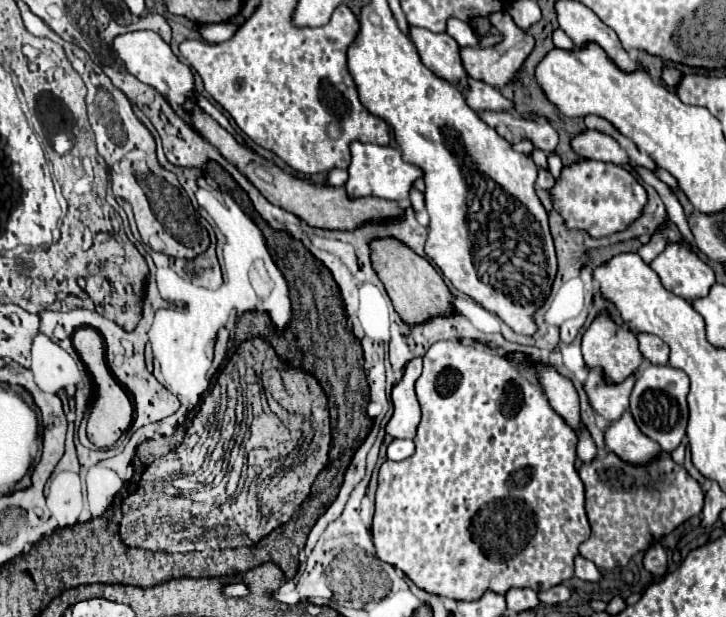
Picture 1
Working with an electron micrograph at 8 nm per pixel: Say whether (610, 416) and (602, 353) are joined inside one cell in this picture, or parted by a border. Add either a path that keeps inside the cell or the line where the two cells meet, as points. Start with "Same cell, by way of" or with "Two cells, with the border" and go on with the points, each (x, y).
Two cells, with the border (590, 369), (592, 367), (602, 367), (605, 371), (605, 380), (609, 380), (610, 383), (621, 383), (624, 379), (628, 378), (628, 375), (637, 372)

